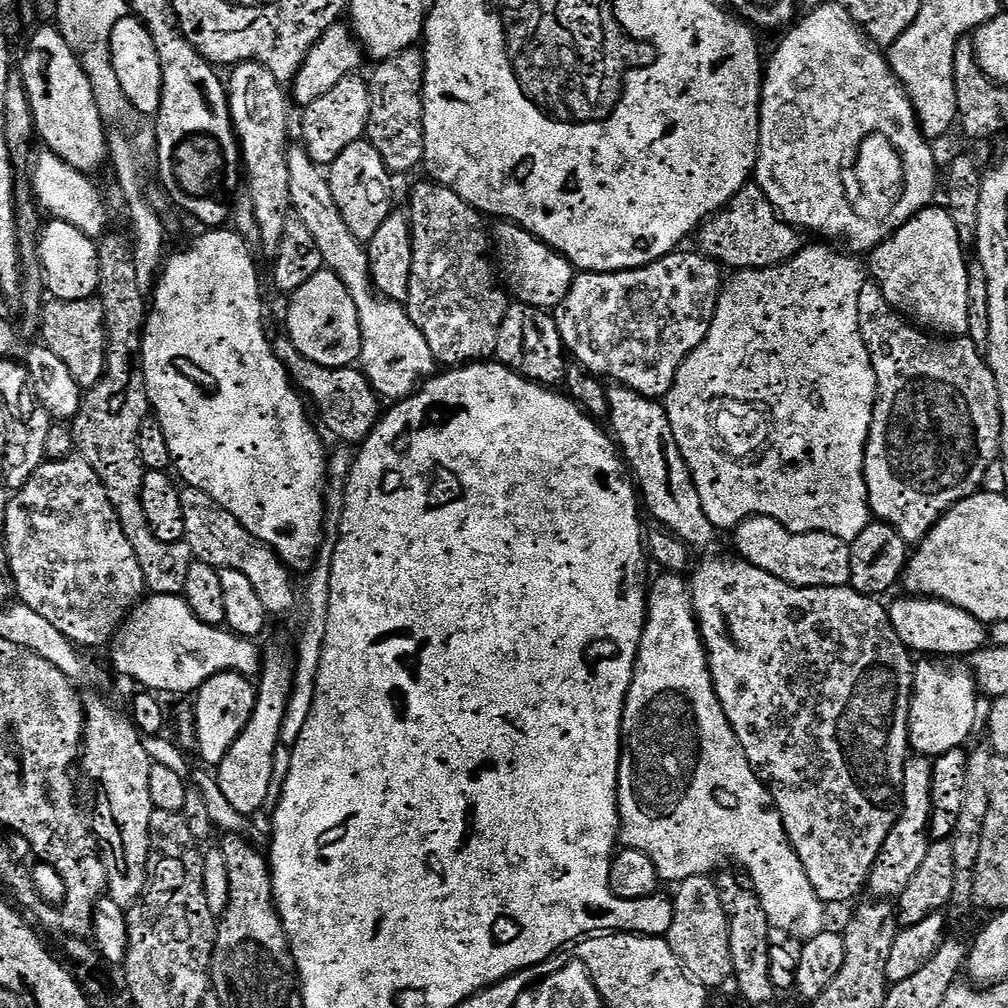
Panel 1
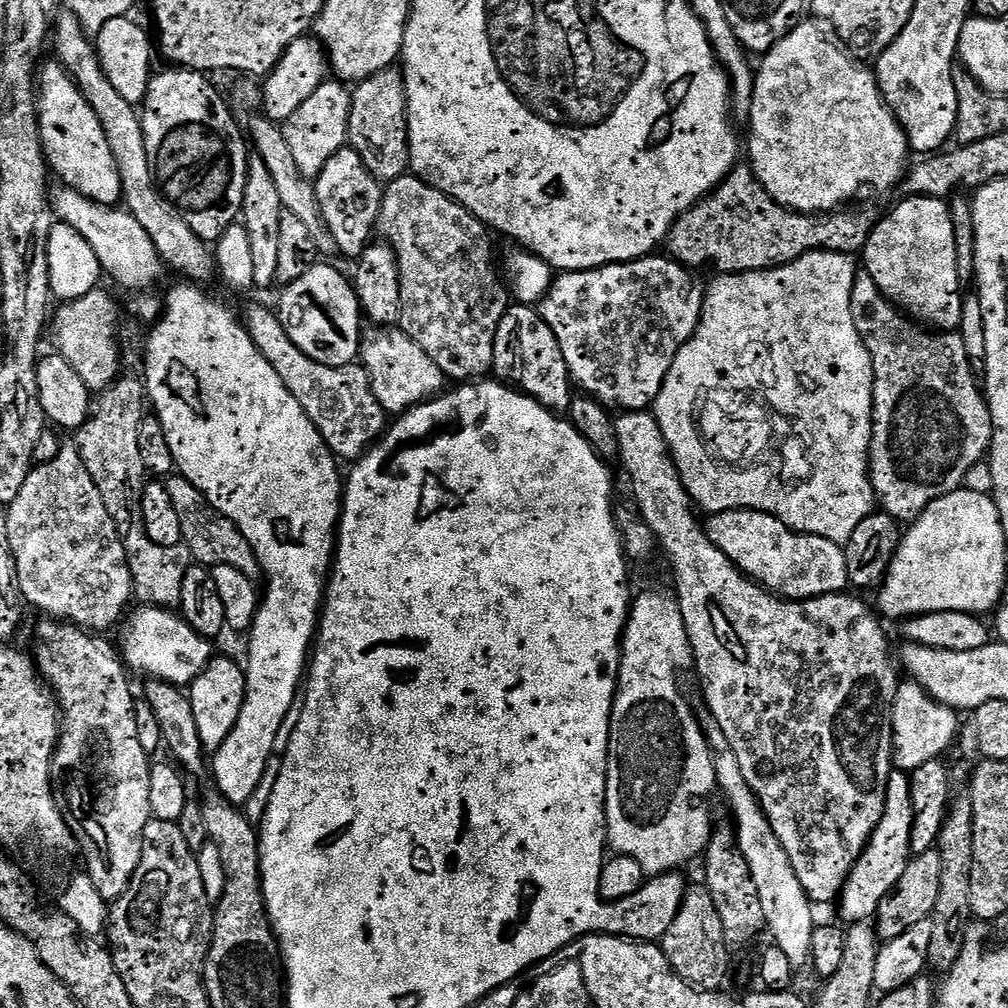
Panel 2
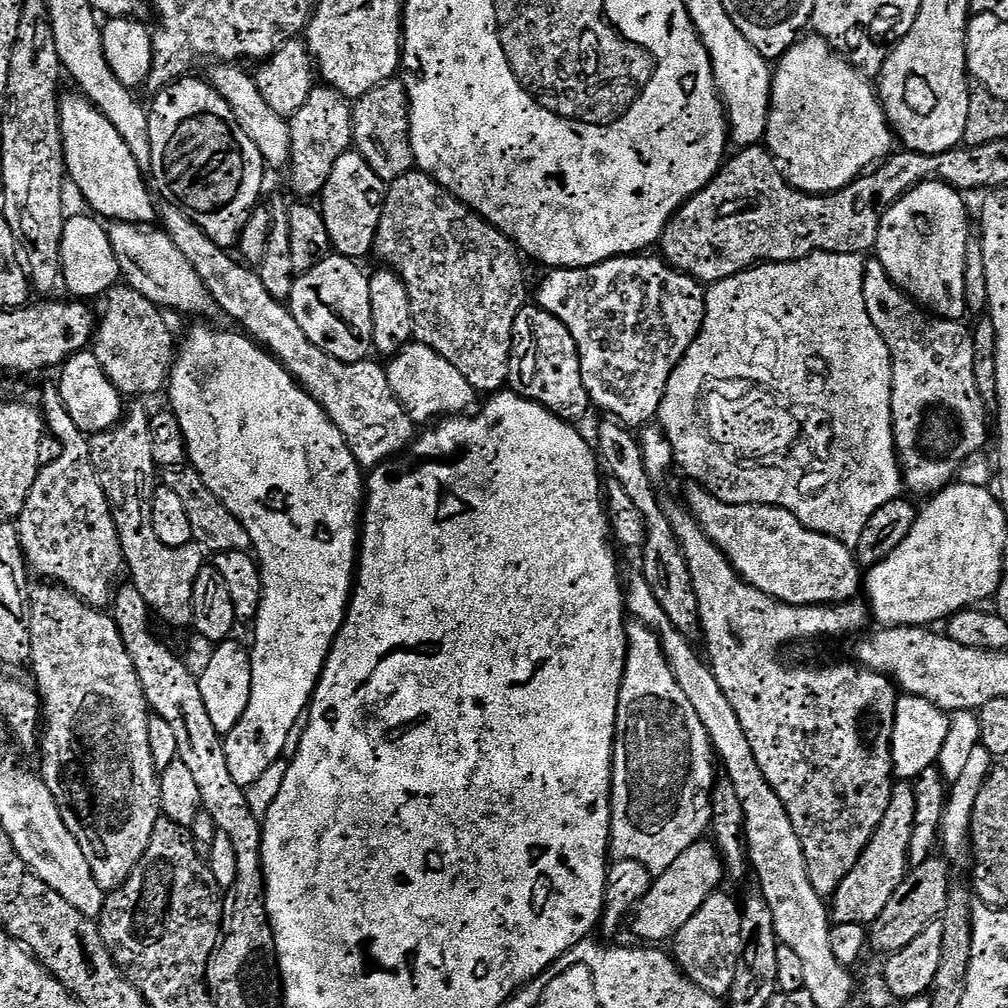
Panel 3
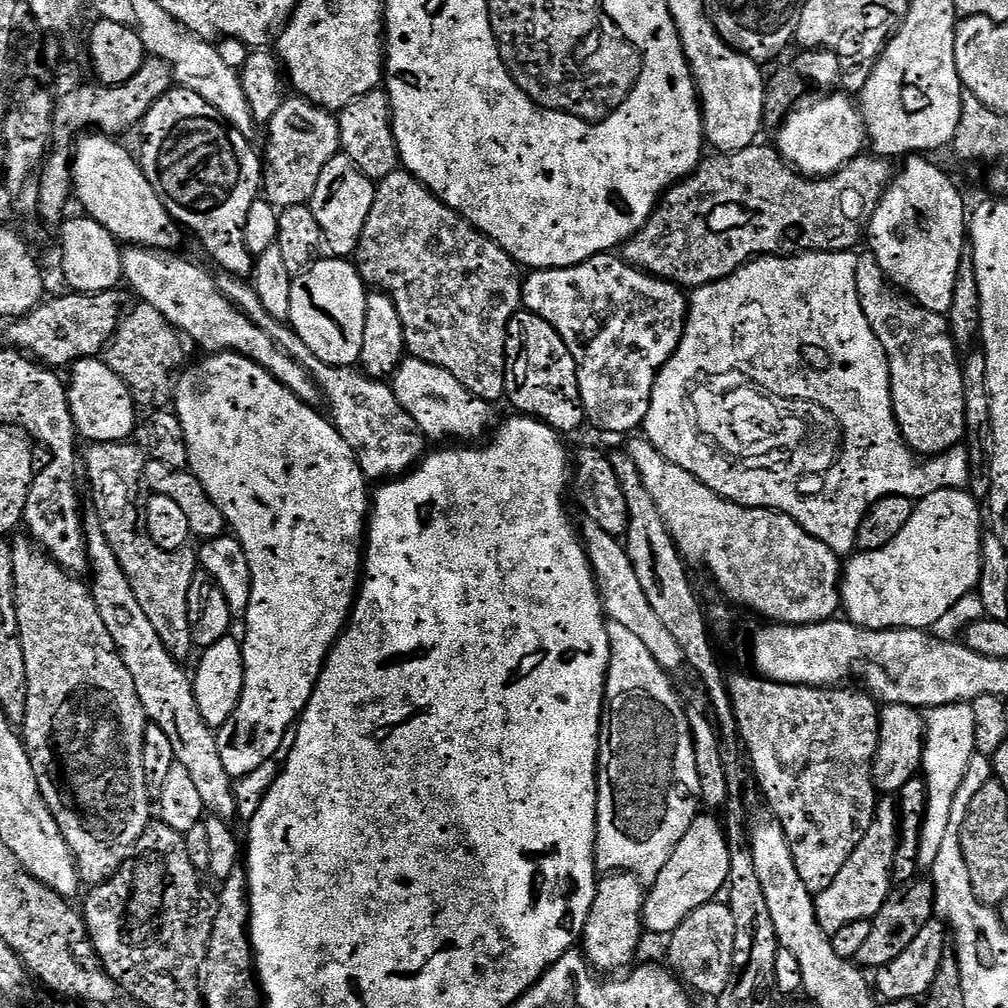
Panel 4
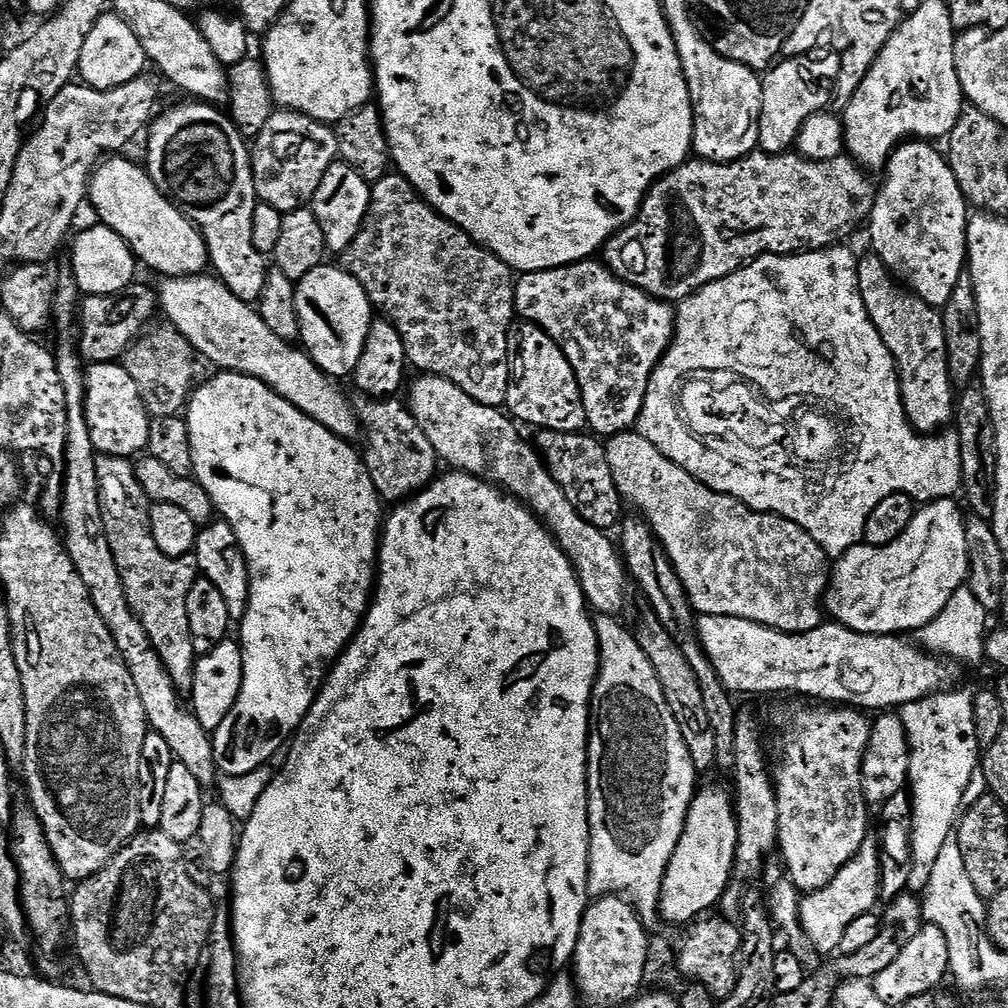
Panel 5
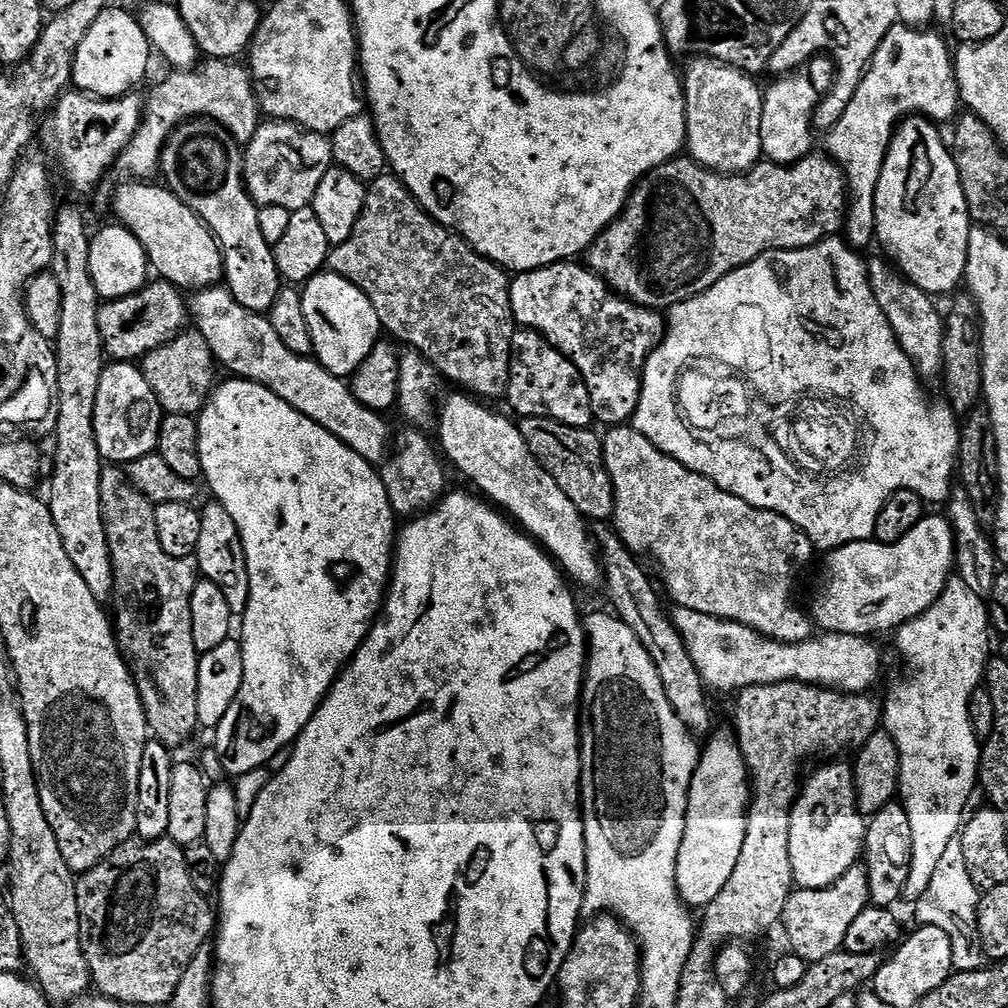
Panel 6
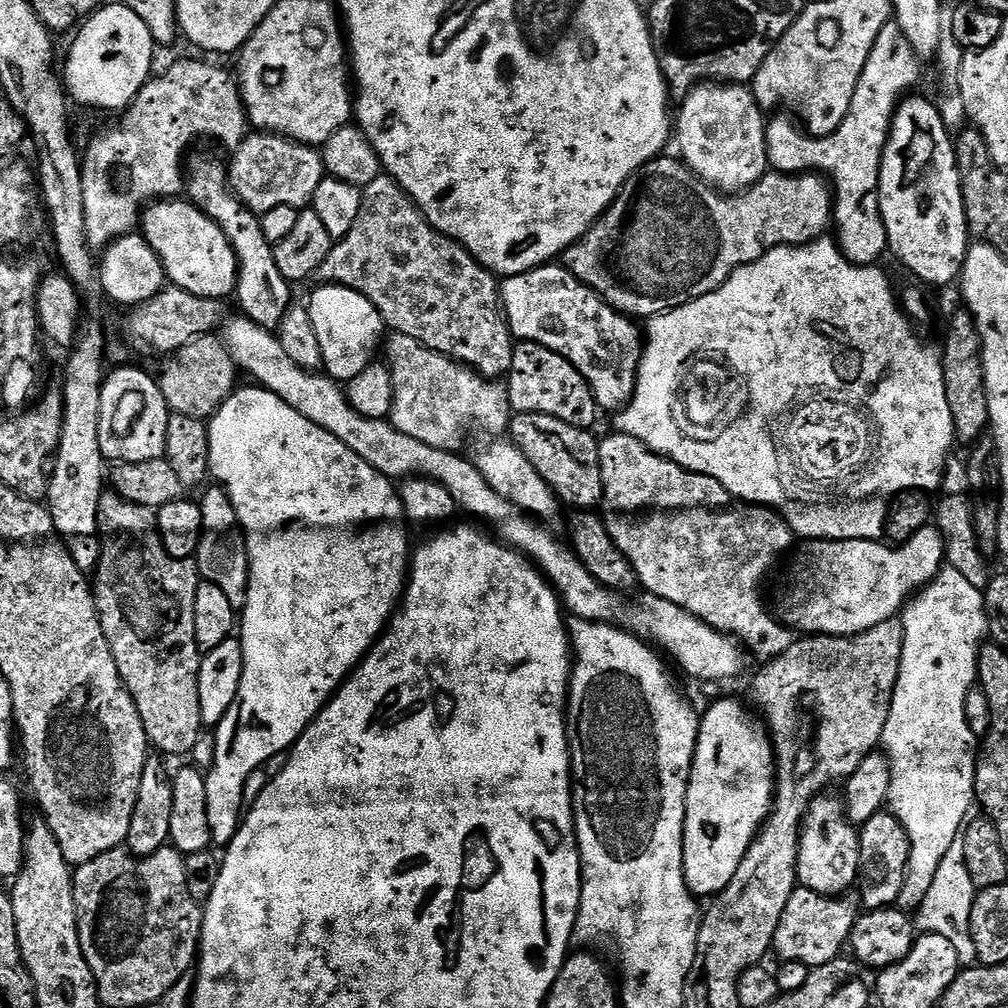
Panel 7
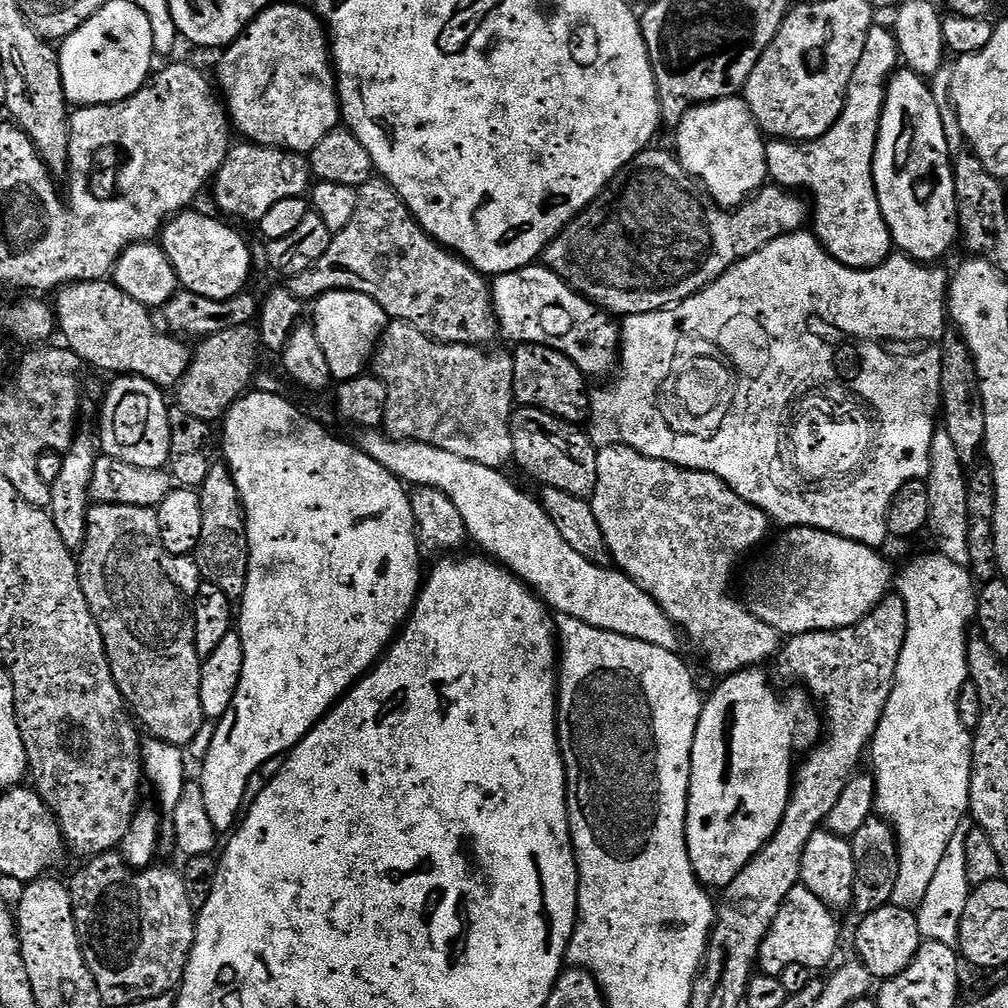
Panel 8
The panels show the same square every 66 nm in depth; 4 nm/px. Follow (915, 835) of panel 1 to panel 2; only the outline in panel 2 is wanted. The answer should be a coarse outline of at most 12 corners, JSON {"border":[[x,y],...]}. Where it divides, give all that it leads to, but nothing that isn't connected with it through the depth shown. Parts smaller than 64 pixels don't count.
{"border":[[893,771],[882,818],[838,897],[871,921],[913,857],[909,773]]}

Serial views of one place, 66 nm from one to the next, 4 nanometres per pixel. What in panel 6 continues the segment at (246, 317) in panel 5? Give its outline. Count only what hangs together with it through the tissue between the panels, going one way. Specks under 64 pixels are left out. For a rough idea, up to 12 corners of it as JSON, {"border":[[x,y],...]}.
{"border":[[227,287],[190,300],[217,365],[266,386],[374,466],[387,419],[288,350]]}

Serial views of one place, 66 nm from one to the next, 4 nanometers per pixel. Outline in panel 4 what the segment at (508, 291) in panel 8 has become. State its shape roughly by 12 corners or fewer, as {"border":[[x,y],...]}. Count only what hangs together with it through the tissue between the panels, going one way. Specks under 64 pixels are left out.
{"border":[[605,254],[529,271],[522,304],[604,432],[637,431],[689,306]]}

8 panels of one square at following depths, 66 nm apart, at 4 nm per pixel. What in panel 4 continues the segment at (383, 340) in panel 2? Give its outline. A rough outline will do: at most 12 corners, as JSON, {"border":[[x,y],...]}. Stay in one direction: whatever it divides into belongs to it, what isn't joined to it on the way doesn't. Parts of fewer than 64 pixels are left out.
{"border":[[406,358],[390,387],[429,441],[476,442],[489,403]]}

